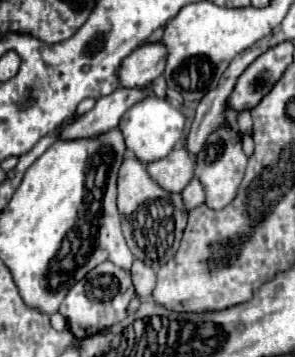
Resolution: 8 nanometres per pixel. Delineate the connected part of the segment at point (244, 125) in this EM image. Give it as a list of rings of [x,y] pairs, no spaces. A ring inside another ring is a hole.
[[[249,110],[237,112],[235,122],[237,122],[237,128],[239,128],[241,134],[251,134],[251,116],[249,116]]]

